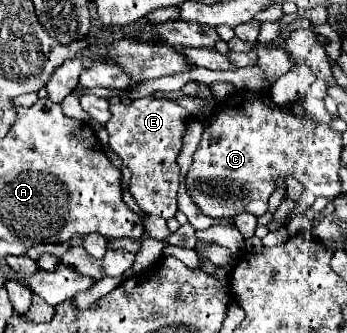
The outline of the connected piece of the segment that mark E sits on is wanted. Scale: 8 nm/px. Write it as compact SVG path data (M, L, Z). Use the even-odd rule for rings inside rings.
M141 97L131 105L113 103L111 121L105 125L109 131L109 147L131 169L129 193L137 205L149 213L169 219L177 213L177 189L179 189L179 165L177 157L183 149L183 135L189 125L189 113L171 99Z

